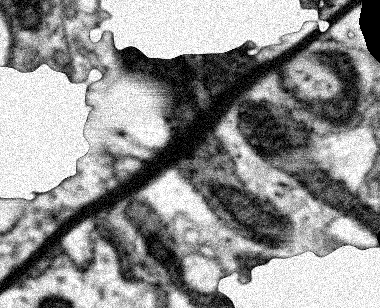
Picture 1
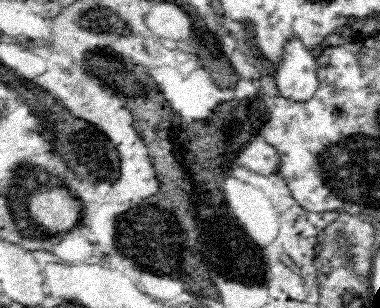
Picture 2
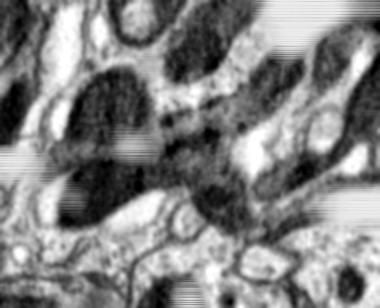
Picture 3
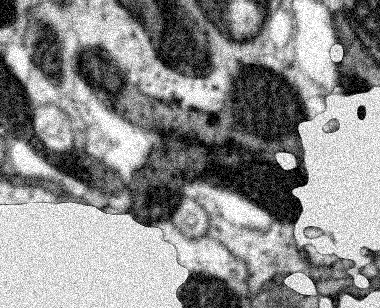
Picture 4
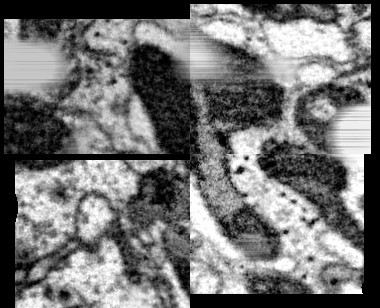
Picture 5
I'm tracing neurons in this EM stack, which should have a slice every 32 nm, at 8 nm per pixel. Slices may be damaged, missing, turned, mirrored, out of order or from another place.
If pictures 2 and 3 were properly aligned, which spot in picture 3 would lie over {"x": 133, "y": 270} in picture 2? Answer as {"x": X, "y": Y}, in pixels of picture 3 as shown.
{"x": 76, "y": 94}

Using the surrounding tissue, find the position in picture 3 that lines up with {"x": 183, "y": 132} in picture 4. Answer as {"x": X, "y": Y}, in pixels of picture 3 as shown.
{"x": 196, "y": 132}

